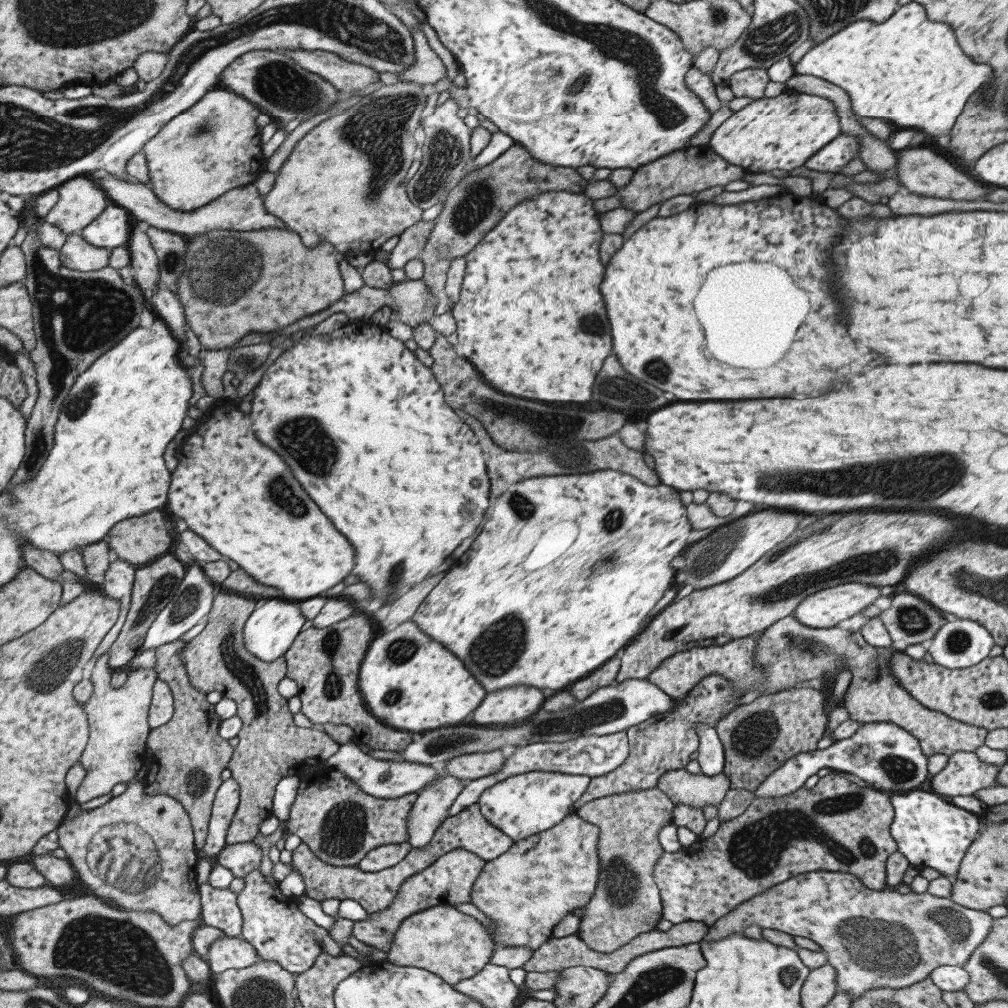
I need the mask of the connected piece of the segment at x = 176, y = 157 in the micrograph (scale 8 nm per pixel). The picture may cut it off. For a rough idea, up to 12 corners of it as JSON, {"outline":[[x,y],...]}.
{"outline":[[216,86],[144,146],[153,193],[193,211],[265,168],[261,113]]}

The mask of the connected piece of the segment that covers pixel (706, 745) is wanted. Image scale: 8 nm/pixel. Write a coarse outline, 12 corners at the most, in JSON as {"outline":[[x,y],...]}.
{"outline":[[698,723],[697,760],[702,774],[716,776],[725,767],[717,730]]}

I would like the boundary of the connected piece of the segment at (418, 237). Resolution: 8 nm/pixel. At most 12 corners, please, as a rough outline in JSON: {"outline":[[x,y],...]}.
{"outline":[[418,221],[399,235],[391,250],[391,270],[418,257],[434,221]]}

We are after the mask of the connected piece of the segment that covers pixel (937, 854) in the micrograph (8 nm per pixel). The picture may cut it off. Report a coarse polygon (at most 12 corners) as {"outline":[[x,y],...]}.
{"outline":[[912,789],[890,793],[910,865],[955,880],[979,816]]}

